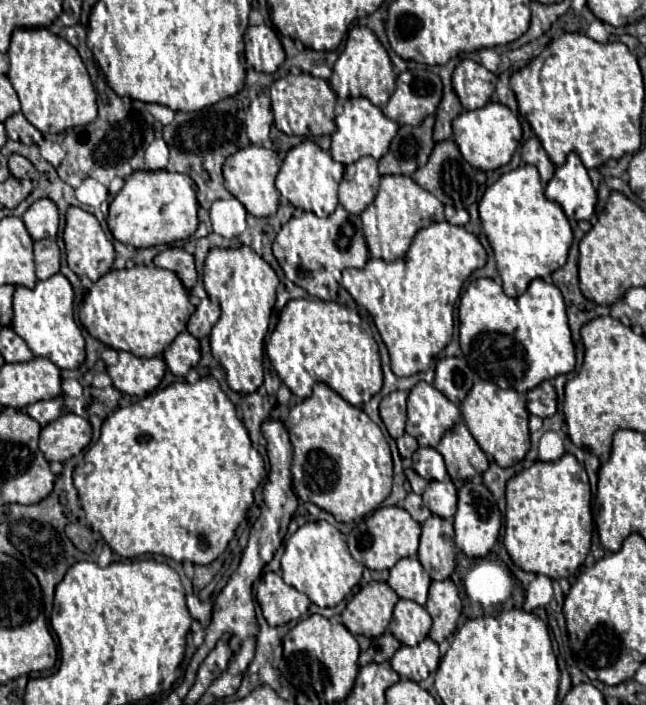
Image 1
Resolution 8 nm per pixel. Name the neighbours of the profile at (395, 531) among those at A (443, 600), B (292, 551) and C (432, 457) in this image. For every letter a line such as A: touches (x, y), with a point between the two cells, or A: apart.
A: apart
B: touches (350, 553)
C: apart

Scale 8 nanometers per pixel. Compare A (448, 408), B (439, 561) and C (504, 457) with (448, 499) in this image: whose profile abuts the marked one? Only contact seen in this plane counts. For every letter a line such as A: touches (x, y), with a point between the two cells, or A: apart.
A: apart
B: touches (440, 516)
C: apart

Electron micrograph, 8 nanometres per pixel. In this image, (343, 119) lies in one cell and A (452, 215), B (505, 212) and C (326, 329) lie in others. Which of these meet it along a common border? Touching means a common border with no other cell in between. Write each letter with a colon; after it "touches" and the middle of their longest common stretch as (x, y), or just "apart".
A: apart
B: apart
C: apart

